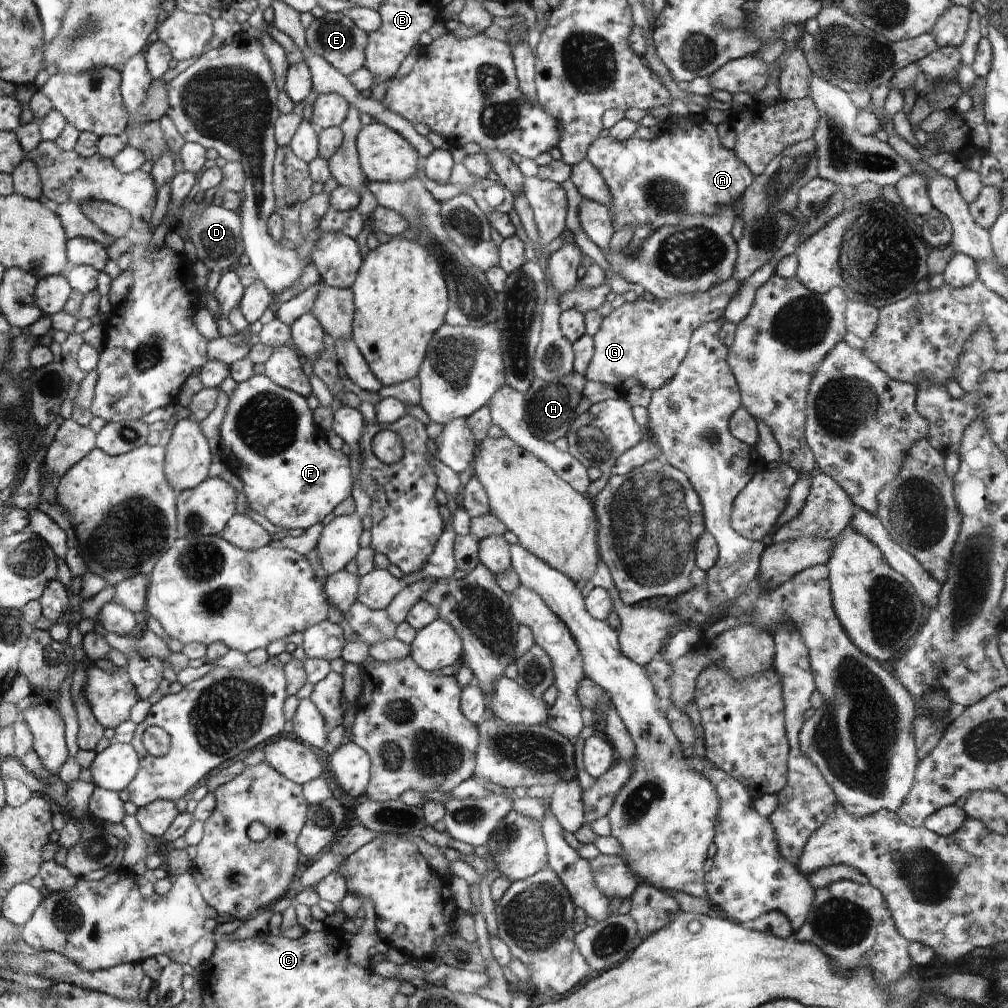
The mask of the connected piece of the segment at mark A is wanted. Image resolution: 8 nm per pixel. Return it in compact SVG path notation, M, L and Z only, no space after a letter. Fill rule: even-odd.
M708 121L700 126L687 123L681 129L664 130L652 141L637 136L620 142L610 135L597 138L590 145L587 159L598 169L606 181L611 194L611 216L615 232L623 228L650 224L652 232L664 225L675 225L686 216L708 215L720 212L722 208L734 207L736 200L753 184L756 176L732 149L725 148L718 139L718 130Z

